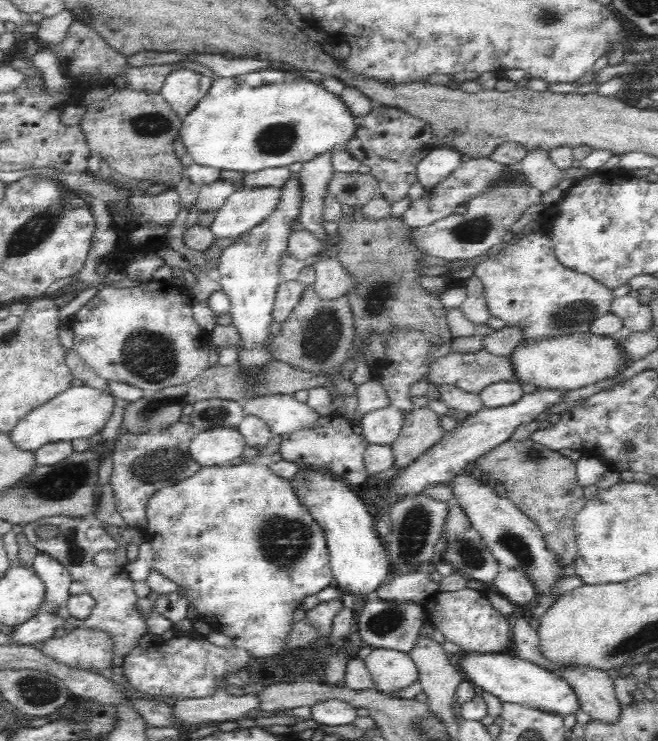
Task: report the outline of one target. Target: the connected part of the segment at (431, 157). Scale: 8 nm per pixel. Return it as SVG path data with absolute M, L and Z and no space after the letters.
M432 146L428 154L417 164L417 180L425 190L430 190L460 166L461 155L447 146Z

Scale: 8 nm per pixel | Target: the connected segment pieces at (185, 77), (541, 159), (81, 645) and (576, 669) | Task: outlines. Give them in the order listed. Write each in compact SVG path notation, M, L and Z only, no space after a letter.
M190 69L172 70L161 88L161 95L183 119L208 94L213 79Z
M541 148L527 152L519 165L527 181L542 193L556 188L562 178L572 178L574 182L577 182L586 176L597 173L590 168L582 168L578 164L566 168L566 170L560 170L551 161L549 151Z
M82 624L45 640L39 652L58 664L86 671L90 668L112 668L115 657L112 635L86 629Z
M562 666L560 670L557 670L557 673L568 681L578 697L582 712L586 712L590 716L590 720L602 721L606 724L612 724L612 722L616 724L620 720L621 704L615 693L613 674L587 668L587 666Z

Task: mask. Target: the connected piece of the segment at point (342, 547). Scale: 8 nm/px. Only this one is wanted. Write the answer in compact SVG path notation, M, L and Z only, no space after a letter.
M298 464L298 472L290 484L308 507L312 518L323 529L336 587L353 598L366 594L373 598L376 590L388 578L390 559L366 504L343 480L303 464Z

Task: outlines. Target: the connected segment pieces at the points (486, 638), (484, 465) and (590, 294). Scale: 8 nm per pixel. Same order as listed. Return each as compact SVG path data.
M466 587L454 592L438 591L427 597L422 602L422 607L427 614L428 622L440 630L446 641L458 644L465 653L501 653L512 642L512 629L508 617L496 611L479 590Z
M528 438L523 441L507 440L476 459L475 466L480 477L504 486L504 496L538 525L544 534L548 551L556 555L556 561L560 565L570 570L578 551L573 520L587 501L584 498L583 486L578 484L576 463L570 457Z
M541 229L520 235L519 242L508 243L500 254L480 262L474 273L482 282L490 317L504 321L506 327L520 328L522 342L589 332L596 318L611 312L615 298L591 276L565 268L555 256L551 238Z

